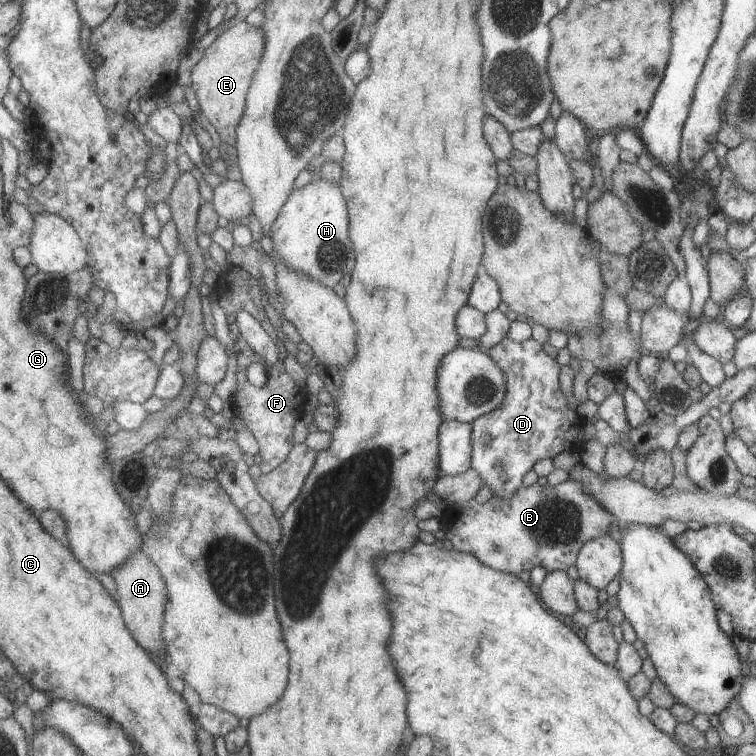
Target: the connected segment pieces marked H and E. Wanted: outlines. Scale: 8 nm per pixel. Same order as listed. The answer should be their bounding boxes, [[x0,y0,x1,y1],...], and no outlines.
[[273,178,357,288],[192,20,268,148]]

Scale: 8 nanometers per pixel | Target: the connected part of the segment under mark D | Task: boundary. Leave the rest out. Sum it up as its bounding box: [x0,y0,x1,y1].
[470,337,583,500]

